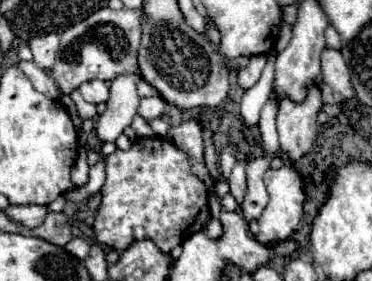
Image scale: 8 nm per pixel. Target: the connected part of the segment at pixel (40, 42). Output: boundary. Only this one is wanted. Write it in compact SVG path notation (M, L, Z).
M43 35L29 41L29 47L33 51L33 63L41 69L51 69L55 65L55 55L59 49L59 37L57 35Z

